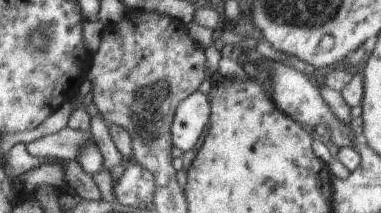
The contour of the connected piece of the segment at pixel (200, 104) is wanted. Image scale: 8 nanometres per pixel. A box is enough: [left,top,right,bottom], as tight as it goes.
[170,91,209,151]

